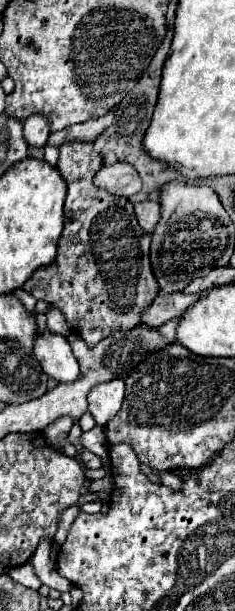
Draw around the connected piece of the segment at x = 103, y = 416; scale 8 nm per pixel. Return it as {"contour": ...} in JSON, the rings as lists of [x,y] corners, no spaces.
{"contour":[[[121,378],[97,384],[87,400],[89,400],[89,414],[95,418],[97,426],[105,426],[119,410],[123,404],[123,392],[125,392],[125,382]]]}

